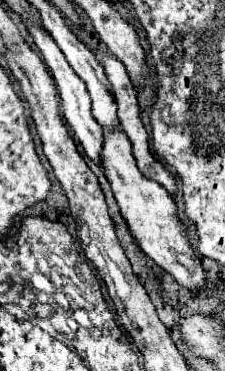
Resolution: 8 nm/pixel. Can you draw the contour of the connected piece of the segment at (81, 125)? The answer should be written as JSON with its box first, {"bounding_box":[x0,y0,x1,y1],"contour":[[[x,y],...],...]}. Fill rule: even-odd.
{"bounding_box":[24,18,102,166],"contour":[[[26,18],[26,20],[24,20],[24,26],[28,28],[34,44],[40,48],[40,52],[42,52],[42,56],[44,56],[44,62],[48,64],[48,68],[50,68],[50,72],[52,72],[52,78],[54,78],[56,88],[58,88],[58,96],[60,96],[64,120],[66,120],[68,126],[72,128],[74,138],[82,144],[84,152],[100,166],[100,162],[98,162],[98,146],[102,146],[102,134],[100,134],[100,124],[98,124],[98,122],[94,120],[94,116],[92,116],[92,102],[90,102],[90,96],[88,96],[88,90],[86,90],[84,82],[82,82],[82,80],[78,78],[78,74],[70,68],[70,64],[66,62],[64,54],[58,50],[58,46],[56,46],[56,42],[52,40],[52,36],[50,36],[40,24],[34,24],[34,22],[30,22],[30,20]]]}

